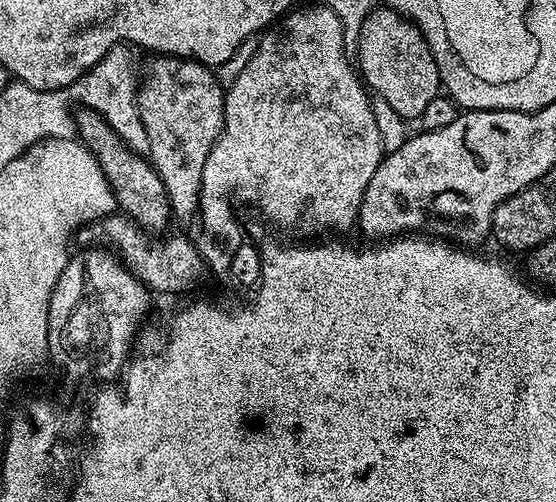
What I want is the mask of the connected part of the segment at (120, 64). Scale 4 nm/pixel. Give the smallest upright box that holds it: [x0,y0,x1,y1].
[75,46,148,154]

